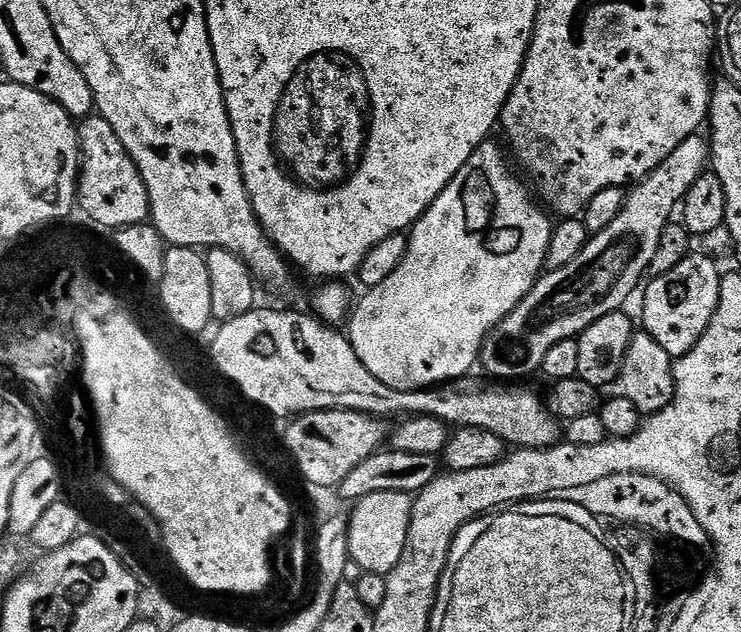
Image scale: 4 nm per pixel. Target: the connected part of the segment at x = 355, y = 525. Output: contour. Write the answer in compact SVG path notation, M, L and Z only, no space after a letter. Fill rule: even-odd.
M406 492L374 493L355 501L349 518L348 554L353 565L377 572L380 578L398 566L406 550L413 497Z

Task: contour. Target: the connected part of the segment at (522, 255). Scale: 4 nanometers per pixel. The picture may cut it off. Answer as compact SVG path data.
M485 142L474 149L472 157L466 162L466 166L462 166L462 170L458 170L458 174L448 183L446 190L442 190L442 194L438 194L436 201L412 225L408 236L406 258L402 258L402 266L398 266L398 270L394 270L394 274L390 274L390 278L373 283L369 287L372 289L361 298L360 305L357 308L355 305L351 309L350 319L346 324L348 340L352 343L352 348L358 354L358 358L362 358L362 366L366 366L366 370L370 370L370 374L374 374L374 378L378 378L378 382L386 382L386 386L398 390L416 390L418 388L434 388L438 384L446 384L450 380L467 377L471 373L468 371L474 366L477 367L480 348L484 345L484 339L488 337L488 333L520 305L522 298L526 298L526 294L536 285L537 280L545 271L544 259L546 258L546 250L550 246L554 227L553 221L548 221L549 213L533 199L529 189L527 187L524 189L520 185L521 177L519 175L516 177L504 165L504 156L500 153L499 146L492 143Z

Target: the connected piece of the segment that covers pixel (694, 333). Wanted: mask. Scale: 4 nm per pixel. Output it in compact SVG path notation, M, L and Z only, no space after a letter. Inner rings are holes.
M688 255L678 262L674 270L666 270L666 274L652 276L647 281L644 292L644 324L643 331L649 332L674 358L686 355L699 342L710 326L715 311L718 310L719 288L722 269L708 256Z

